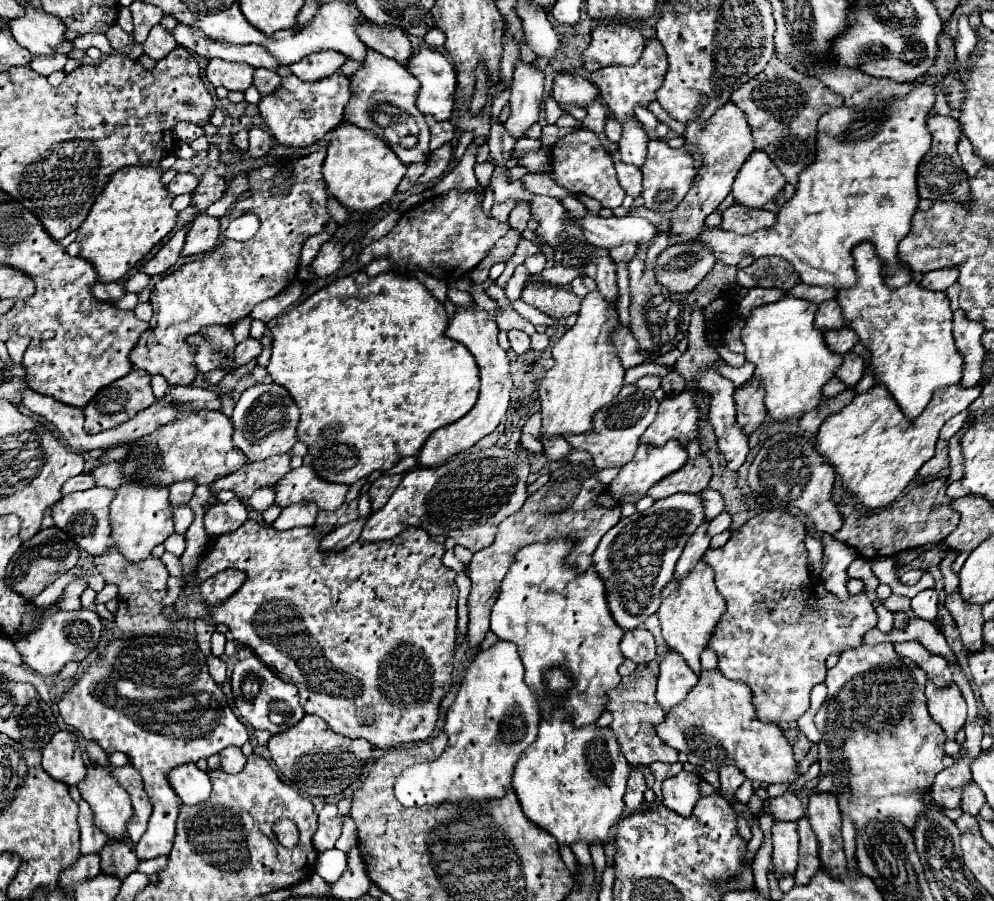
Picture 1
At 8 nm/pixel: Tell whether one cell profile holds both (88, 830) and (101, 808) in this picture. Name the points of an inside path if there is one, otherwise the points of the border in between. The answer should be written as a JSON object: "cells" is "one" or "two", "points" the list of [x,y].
{"cells":"two","points":[[82,799],[84,799],[92,809],[93,823],[96,825],[96,828],[99,828],[108,837],[109,841]]}

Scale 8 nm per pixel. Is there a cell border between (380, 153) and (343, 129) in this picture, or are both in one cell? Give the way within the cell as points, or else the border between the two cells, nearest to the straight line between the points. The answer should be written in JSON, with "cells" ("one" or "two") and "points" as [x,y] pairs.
{"cells":"one","points":[[363,154]]}

